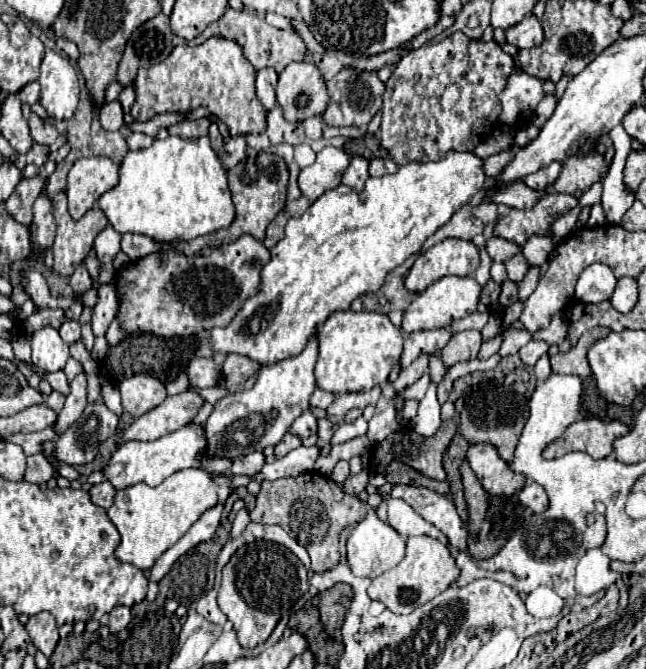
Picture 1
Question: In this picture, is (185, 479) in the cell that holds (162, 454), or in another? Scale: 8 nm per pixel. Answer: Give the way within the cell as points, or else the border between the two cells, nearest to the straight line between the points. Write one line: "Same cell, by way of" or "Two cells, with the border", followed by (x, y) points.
Two cells, with the border (117, 491), (134, 487), (134, 484), (141, 483), (151, 487), (158, 486), (158, 484), (161, 484), (174, 472), (188, 468), (200, 467), (211, 473)

